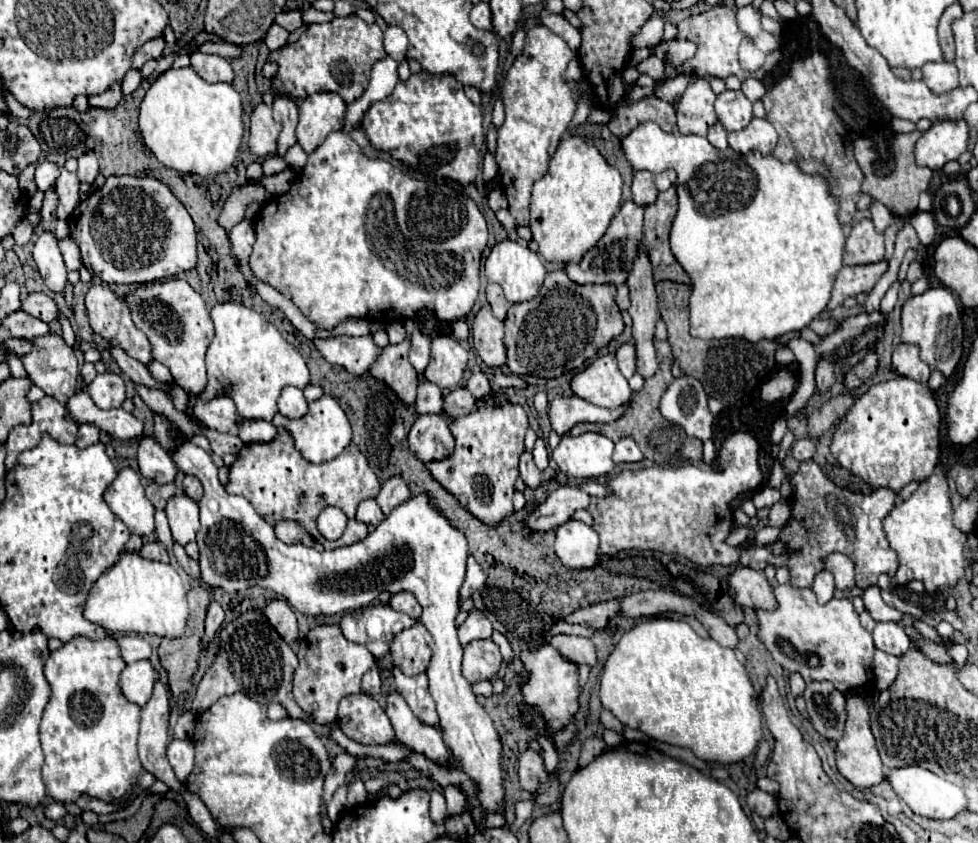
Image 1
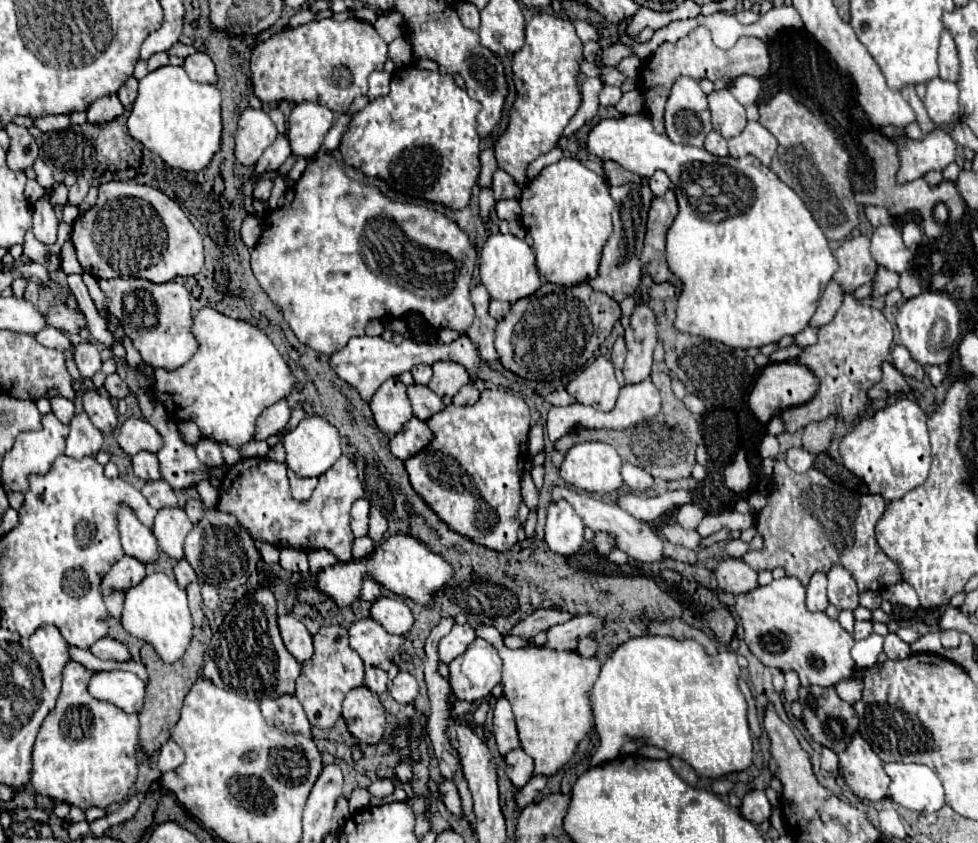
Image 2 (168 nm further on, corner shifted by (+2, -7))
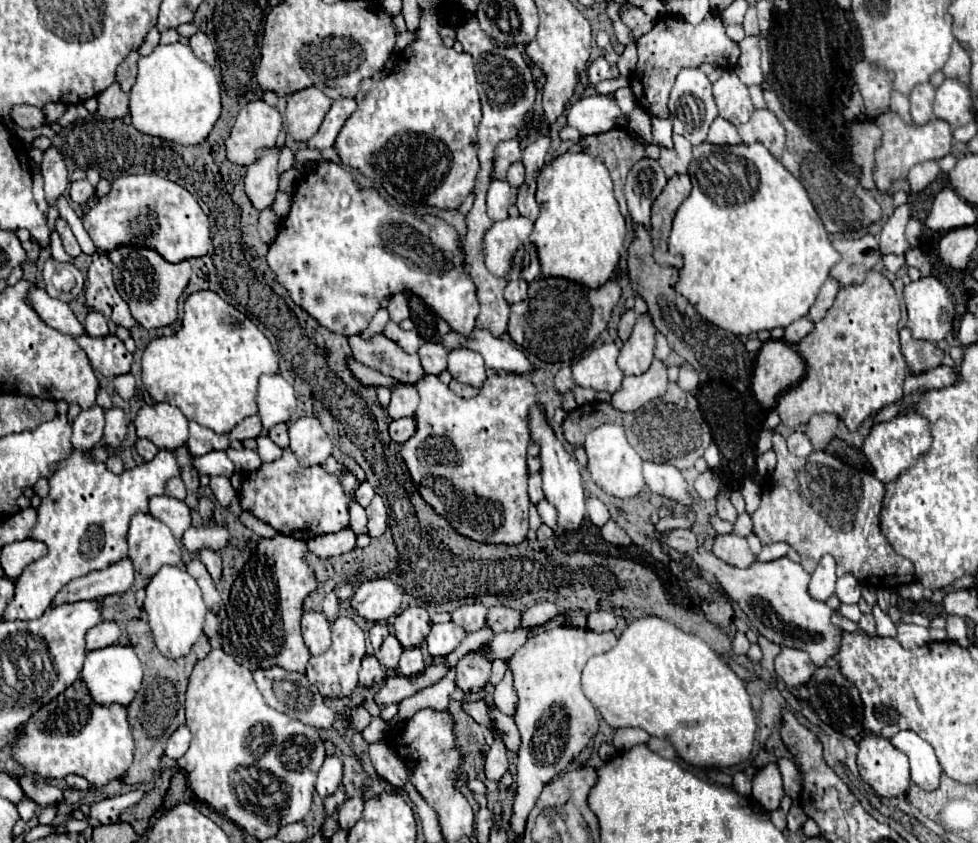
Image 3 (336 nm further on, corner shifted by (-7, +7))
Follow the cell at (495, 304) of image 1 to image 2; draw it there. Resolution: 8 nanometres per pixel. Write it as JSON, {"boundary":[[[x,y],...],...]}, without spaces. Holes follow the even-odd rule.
{"boundary":[[[491,300],[491,304],[489,304],[489,314],[491,314],[495,320],[501,320],[507,312],[509,312],[509,302]]]}

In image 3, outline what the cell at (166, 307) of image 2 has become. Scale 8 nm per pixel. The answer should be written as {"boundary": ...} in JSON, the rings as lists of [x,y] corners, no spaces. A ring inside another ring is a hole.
{"boundary":[[[118,246],[112,252],[106,252],[106,256],[114,264],[112,276],[114,276],[118,294],[128,302],[132,316],[146,330],[168,326],[178,318],[178,298],[190,280],[188,260],[170,264],[156,250],[134,248],[134,246]]]}

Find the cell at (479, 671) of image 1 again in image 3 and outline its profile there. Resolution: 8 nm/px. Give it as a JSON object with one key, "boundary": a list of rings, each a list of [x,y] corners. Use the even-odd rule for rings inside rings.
{"boundary":[[[468,652],[456,664],[456,686],[466,694],[480,692],[490,676],[490,662],[480,652]]]}

